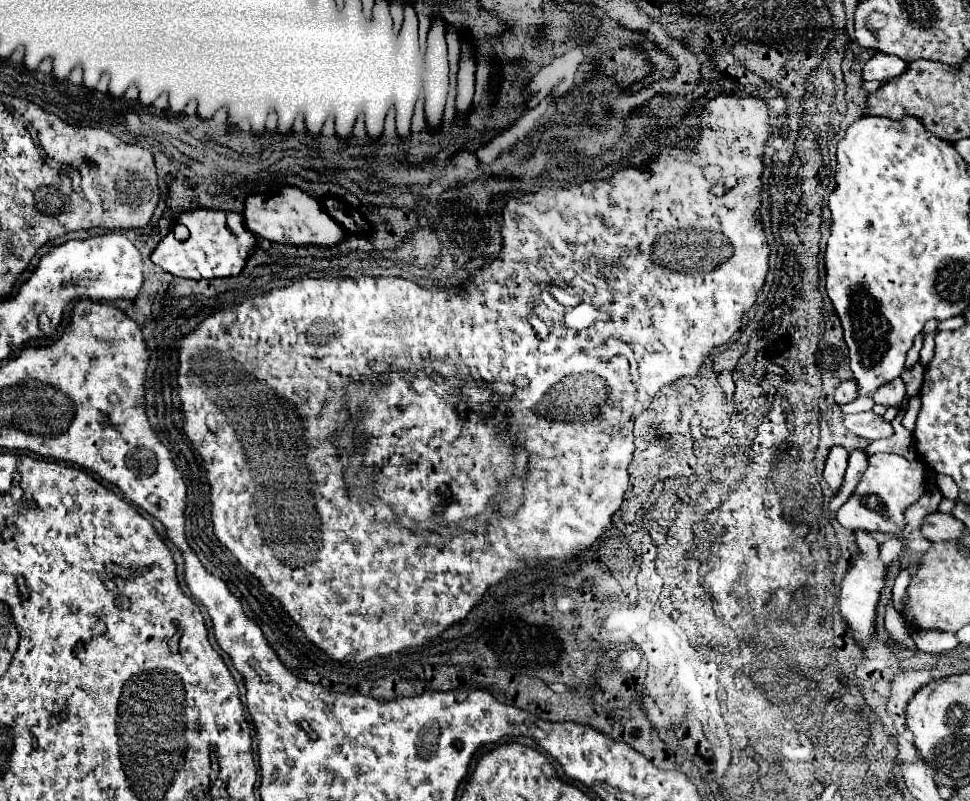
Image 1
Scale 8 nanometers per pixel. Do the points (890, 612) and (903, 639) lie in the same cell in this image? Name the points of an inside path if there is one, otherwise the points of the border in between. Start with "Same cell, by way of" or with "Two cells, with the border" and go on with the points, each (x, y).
Same cell, by way of (895, 626)

